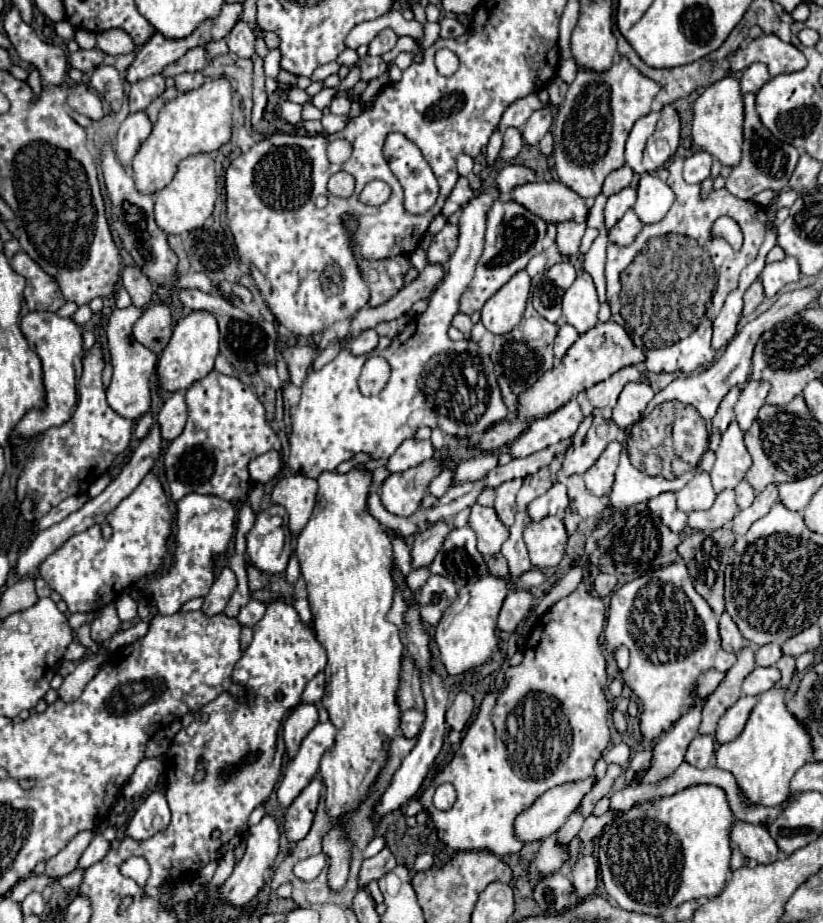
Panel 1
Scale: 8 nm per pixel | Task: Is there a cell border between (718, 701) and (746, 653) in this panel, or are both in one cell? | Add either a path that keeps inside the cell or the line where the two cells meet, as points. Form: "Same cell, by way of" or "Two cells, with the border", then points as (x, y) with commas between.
Same cell, by way of (733, 679)

